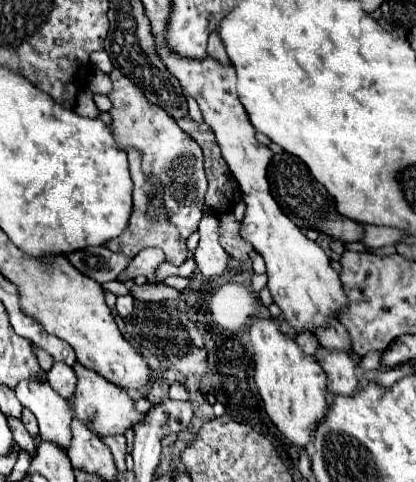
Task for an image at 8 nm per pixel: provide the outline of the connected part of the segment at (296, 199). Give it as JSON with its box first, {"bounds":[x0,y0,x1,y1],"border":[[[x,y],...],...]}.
{"bounds":[267,152,363,242],"border":[[[287,152],[273,156],[269,170],[267,170],[267,176],[269,176],[271,194],[273,194],[275,202],[285,212],[285,216],[289,220],[293,220],[299,228],[313,228],[313,230],[325,232],[331,238],[341,240],[341,242],[359,242],[363,238],[363,226],[341,216],[335,210],[335,204],[331,202],[333,198],[327,194],[327,190],[319,182],[311,180],[313,176],[309,174],[307,166],[299,158],[291,156]]]}

